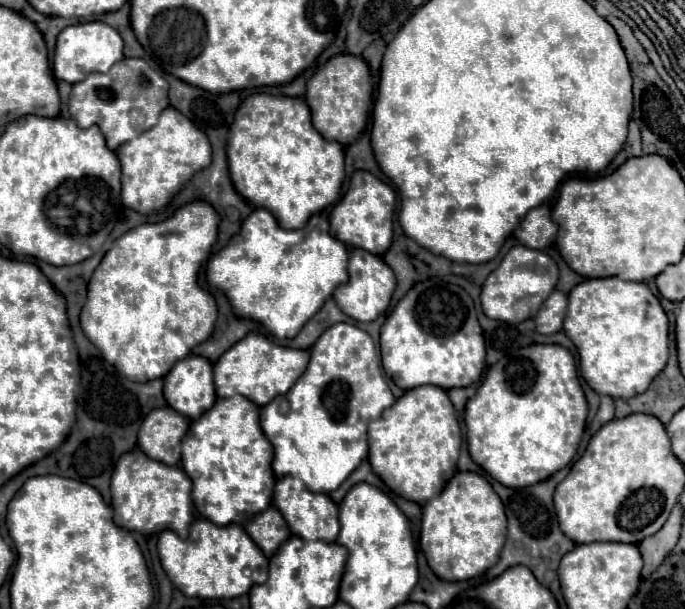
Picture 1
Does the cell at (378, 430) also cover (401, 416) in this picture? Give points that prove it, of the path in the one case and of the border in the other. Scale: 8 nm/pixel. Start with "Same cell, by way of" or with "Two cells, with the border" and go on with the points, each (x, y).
Same cell, by way of (385, 436)

